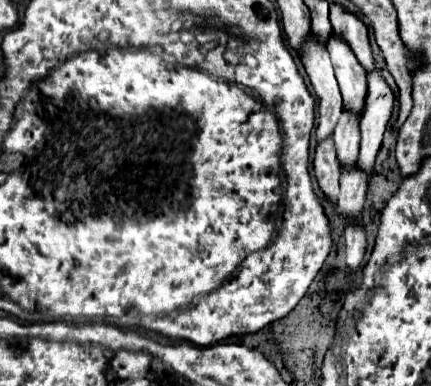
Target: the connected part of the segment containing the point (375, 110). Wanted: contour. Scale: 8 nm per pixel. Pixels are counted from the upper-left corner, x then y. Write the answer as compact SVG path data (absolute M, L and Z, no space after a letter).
M380 72L368 74L368 98L366 108L360 118L360 158L358 166L368 174L368 178L374 172L374 160L382 142L382 134L386 130L386 124L390 120L394 106L394 94L380 76Z

